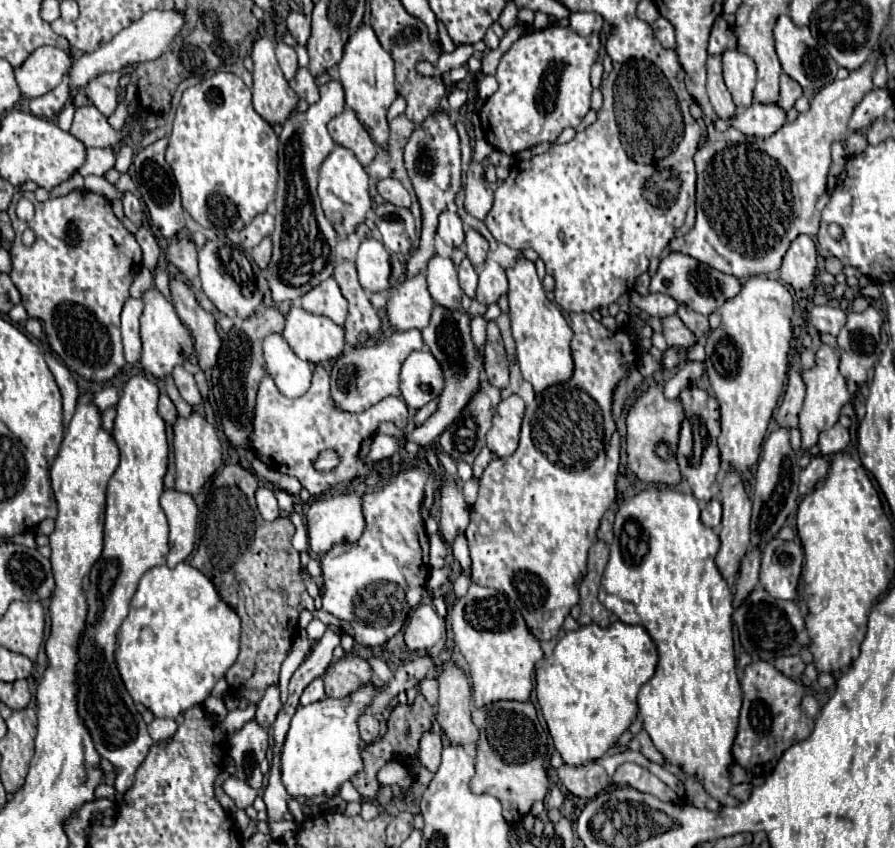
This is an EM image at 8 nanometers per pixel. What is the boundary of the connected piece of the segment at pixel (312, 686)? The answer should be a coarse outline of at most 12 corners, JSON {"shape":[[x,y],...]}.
{"shape":[[322,678],[310,682],[302,692],[300,704],[326,698]]}

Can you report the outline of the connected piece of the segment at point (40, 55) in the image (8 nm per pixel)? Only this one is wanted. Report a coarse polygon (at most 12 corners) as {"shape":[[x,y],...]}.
{"shape":[[36,48],[16,70],[24,98],[54,90],[74,56]]}

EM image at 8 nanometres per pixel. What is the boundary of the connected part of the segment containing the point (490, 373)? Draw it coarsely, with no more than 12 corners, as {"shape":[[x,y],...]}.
{"shape":[[488,322],[484,368],[496,388],[508,386],[508,360],[500,330]]}

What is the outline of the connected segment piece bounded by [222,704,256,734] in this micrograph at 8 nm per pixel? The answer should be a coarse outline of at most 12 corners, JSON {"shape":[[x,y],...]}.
{"shape":[[256,704],[246,710],[228,712],[222,722],[224,732],[232,734],[254,718]]}

